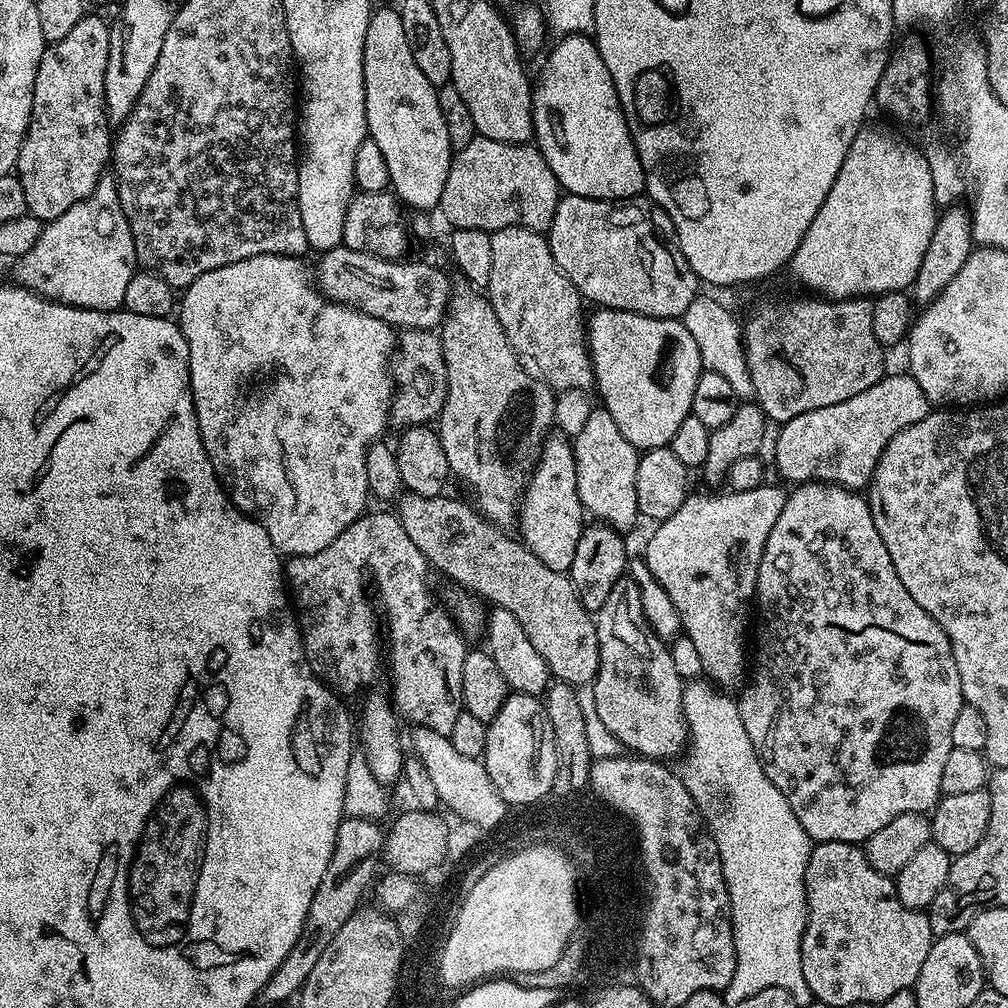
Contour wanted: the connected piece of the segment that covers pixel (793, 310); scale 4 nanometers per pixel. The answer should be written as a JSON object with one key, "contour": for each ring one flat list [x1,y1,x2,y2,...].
{"contour":[[804,294,801,300,768,300,749,314,748,321,743,321,742,335,748,354,750,382,754,382,755,403,760,405,765,417,777,425,798,418,798,414,806,414,806,410,846,402,846,398,870,390,870,386,877,384,886,374,886,348,874,338,872,300,868,298,830,300]]}

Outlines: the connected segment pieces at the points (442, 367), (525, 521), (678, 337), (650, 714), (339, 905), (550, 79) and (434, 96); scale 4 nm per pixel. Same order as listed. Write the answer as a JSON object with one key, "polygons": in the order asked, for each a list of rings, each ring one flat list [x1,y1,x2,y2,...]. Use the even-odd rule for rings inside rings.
{"polygons":[[[410,328,401,331,398,336,398,356,404,359,404,364,397,363,394,368,394,395,390,420,399,426,428,426,439,417,448,393,446,378,446,358,442,354,442,342,435,331,426,328]],[[549,434,544,439,544,448,540,451,540,461,532,472,532,478,524,490,524,498,520,502,518,525,520,524,519,539,537,556,550,570,567,573,574,562,574,550,578,550,578,538,586,527,586,513,578,498,578,478,576,477,576,454,571,439,564,436]],[[597,307,596,313,589,315,586,320,586,335,588,337,588,352,592,355,592,374,594,377,595,391,600,391,599,403,610,414,610,418,614,418,618,430,622,430,622,438,626,438,626,442,630,442,638,450,647,450,649,448,666,448,671,445,674,433,678,431,678,426,682,426,682,422,690,415,692,403,694,402,694,386,698,386,698,378,702,371,700,363,700,351,698,350,698,342,694,342,694,334,690,334,690,330,679,319,663,320,662,318,650,318,642,314,634,314,626,310,618,310,617,308]],[[628,574,614,582,610,598,602,602,602,610,595,613,594,619,598,634,600,668,590,686,594,690,594,706,598,706,598,718,602,718,606,730,610,730,610,734,614,734,614,738,618,738,629,753,661,762,671,761,671,756,679,757,690,739,682,706,685,681,680,679,678,670,674,670,671,647,661,640,646,618,638,582,634,582]],[[353,816,341,820,334,850,330,854,330,866,326,866,326,874,322,874,322,882,318,882,318,890,314,890,314,902,310,902,302,934,298,942,294,942,282,966,274,970,274,974,261,990,261,1001,265,1000,268,1004,280,1004,288,999,291,1001,299,993,306,978,310,978,310,970,314,970,318,958,322,958,326,946,334,942,334,934,338,934,338,930,342,930,342,926,346,926,348,919,361,907,360,891,364,888,364,876,356,867,366,863,375,852,377,855,383,849,385,833,382,828,380,832,380,826,379,823,359,820]],[[577,34,559,39,548,56,540,77,535,77,532,89,532,130,535,147,540,149,550,170,558,178,561,189,569,196,585,196,591,200,628,202,645,191,644,171,638,150,632,141,630,126,618,98,618,90,598,54,595,39]],[[377,7,373,11,370,18,370,26,366,26,366,46,362,54,362,70,364,71,364,101,366,102,366,122,368,123,368,136,374,142,378,142,378,150,382,150,382,158,386,158,386,170,390,170,390,188,401,205,407,206,409,209,417,208,417,213,428,214,431,210,439,209,440,199,442,198,442,190,446,187,446,174,450,174,450,166,452,165,453,150,450,146,450,134,446,134,446,121,442,119,442,110,438,107,438,88,437,85,430,82,430,78,426,78,426,74,422,74,422,70,418,66,418,62,414,62,414,53,410,51,410,42,406,39,406,26,401,18,399,11,393,8]]]}

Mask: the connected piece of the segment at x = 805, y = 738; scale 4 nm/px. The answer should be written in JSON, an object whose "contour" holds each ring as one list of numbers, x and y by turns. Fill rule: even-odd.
{"contour":[[809,482,791,490,793,492,785,495,782,514,778,514,778,522,774,522,770,538,766,538,766,550,762,550,762,562,758,566,754,604,760,607,761,620,760,629,754,632,756,661,753,664,751,661,750,675,738,692,742,726,746,726,746,734,750,734,750,742,758,754,762,770,766,770,766,778,782,790,786,802,790,802,790,810,794,810,794,818,802,822,802,830,806,830,808,837,813,842,841,840,855,844,878,834,878,830,894,822,898,814,928,814,935,808,942,795,940,787,946,754,950,754,953,748,950,733,958,710,962,710,965,703,962,678,958,678,958,666,942,626,938,626,938,622,934,622,934,618,930,618,914,598,910,598,906,586,902,586,902,578,898,578,898,570,894,570,890,550,886,550,886,542,882,542,878,526,874,526,867,499,859,491,827,482]]}

